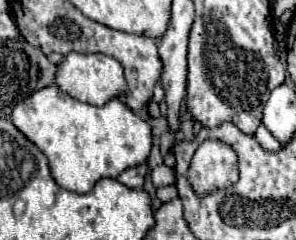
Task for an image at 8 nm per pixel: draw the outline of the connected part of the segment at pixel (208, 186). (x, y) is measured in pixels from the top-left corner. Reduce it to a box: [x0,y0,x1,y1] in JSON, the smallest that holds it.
[188,139,238,197]

